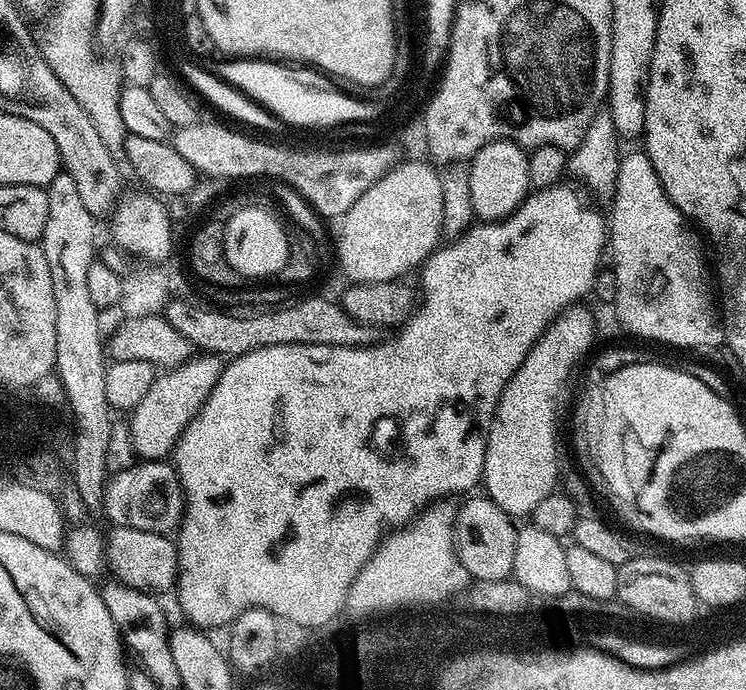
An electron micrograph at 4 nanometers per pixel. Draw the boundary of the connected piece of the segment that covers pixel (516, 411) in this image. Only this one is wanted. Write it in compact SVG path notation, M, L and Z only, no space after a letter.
M577 302L556 317L555 322L544 331L536 345L526 354L522 366L518 366L510 382L506 382L496 403L486 442L482 488L510 517L527 517L534 510L534 506L542 502L542 498L557 491L556 479L560 476L560 468L556 465L556 399L559 398L572 367L584 355L587 357L593 351L592 343L596 340L596 320L592 317L591 310L583 308L584 306L583 303Z

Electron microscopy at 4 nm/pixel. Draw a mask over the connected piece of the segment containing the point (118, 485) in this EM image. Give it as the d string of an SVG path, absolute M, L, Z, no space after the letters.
M167 459L146 460L134 462L126 470L109 475L104 485L104 502L102 512L105 512L118 528L133 528L146 530L154 534L168 536L180 527L180 519L184 516L184 491L180 488L180 479L176 477L176 469Z

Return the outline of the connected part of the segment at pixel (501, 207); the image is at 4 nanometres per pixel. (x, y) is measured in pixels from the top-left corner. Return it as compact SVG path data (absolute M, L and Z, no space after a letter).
M495 140L482 150L478 150L467 165L468 170L468 203L472 205L472 216L484 222L505 220L511 212L515 212L530 195L528 183L528 152L521 148L515 140Z

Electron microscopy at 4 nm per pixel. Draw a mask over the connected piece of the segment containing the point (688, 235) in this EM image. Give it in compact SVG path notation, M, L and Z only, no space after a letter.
M625 151L621 155L612 206L612 240L616 243L616 263L610 269L617 278L614 310L621 326L644 340L657 340L660 344L673 344L676 348L716 348L719 344L721 347L725 343L724 325L714 299L710 264L704 261L705 245L697 229L680 213L678 206L670 202L662 182L658 182L658 174L647 152Z

